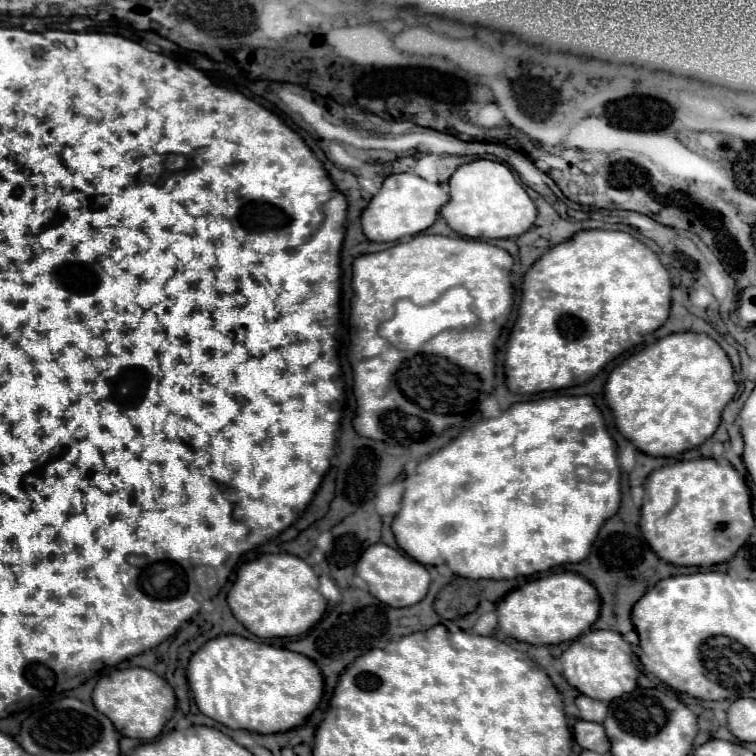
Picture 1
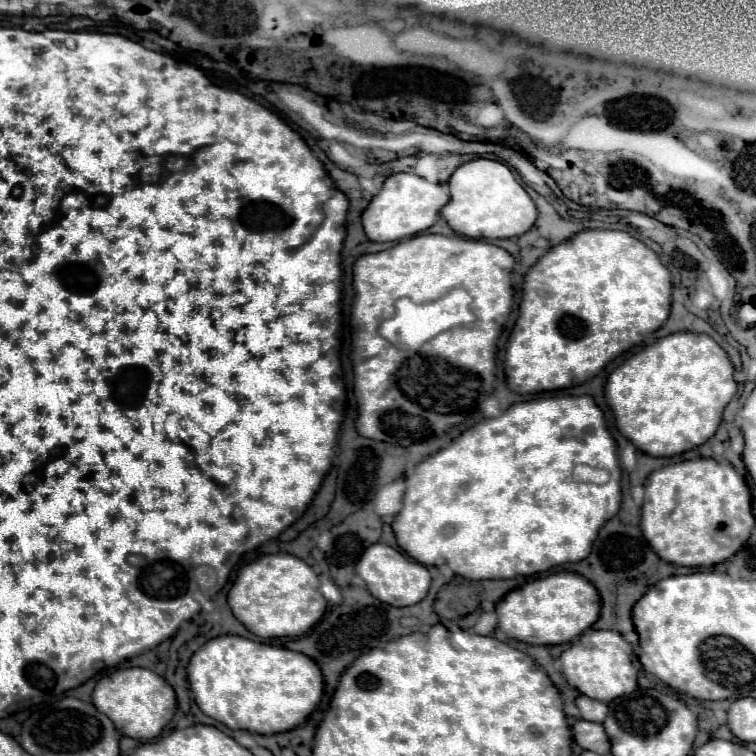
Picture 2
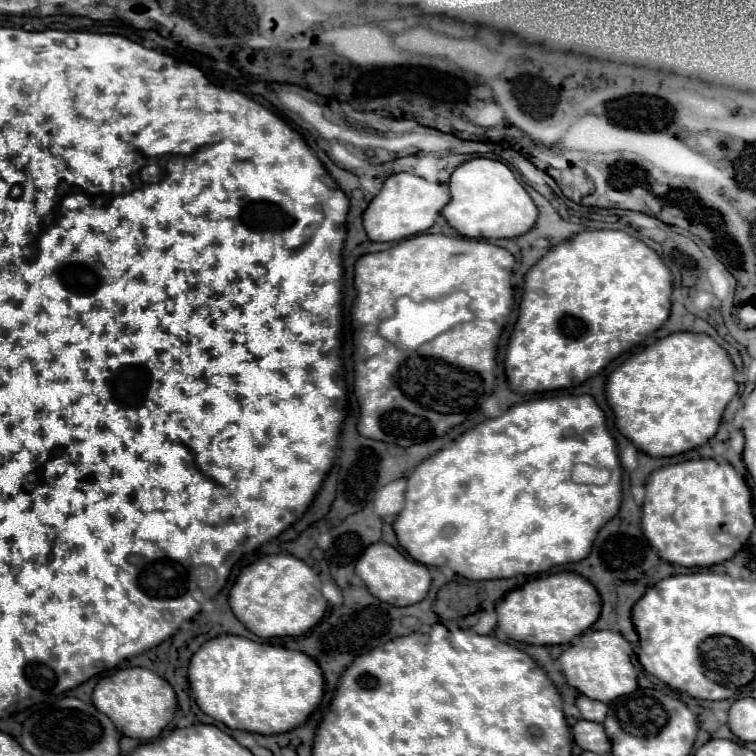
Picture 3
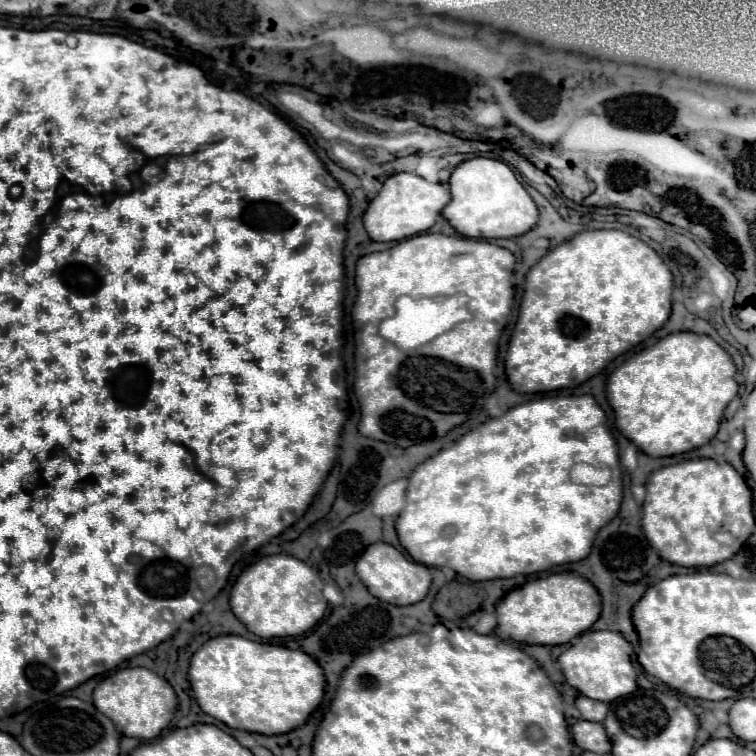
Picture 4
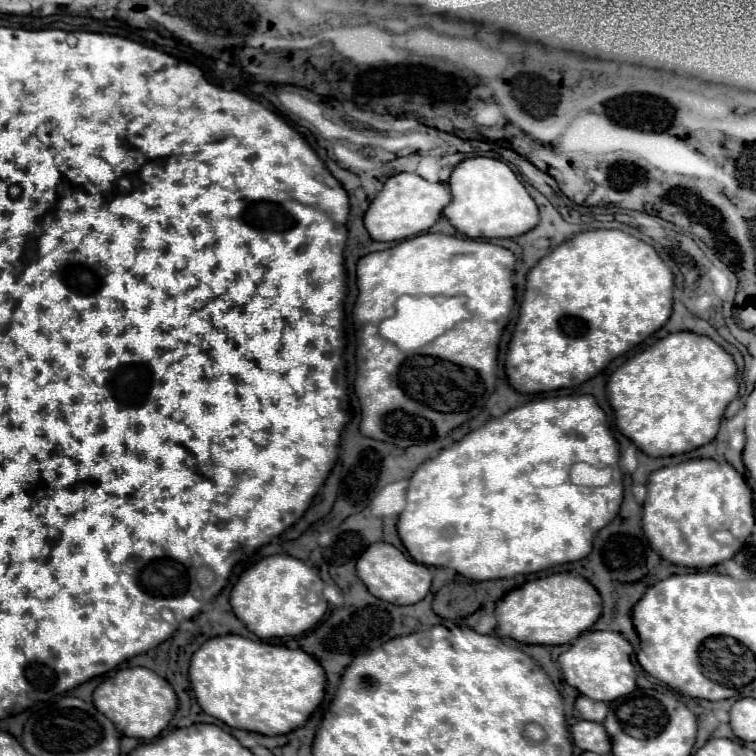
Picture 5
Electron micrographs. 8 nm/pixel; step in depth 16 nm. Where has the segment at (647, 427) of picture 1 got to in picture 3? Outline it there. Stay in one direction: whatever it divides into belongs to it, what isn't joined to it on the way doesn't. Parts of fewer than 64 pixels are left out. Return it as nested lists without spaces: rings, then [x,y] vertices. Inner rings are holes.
[[[676,332],[658,340],[652,348],[646,348],[622,366],[618,366],[606,384],[606,398],[616,416],[616,428],[628,440],[634,442],[648,456],[676,456],[706,444],[718,430],[722,412],[736,396],[738,384],[734,380],[736,366],[728,352],[720,348],[710,336],[694,332]]]

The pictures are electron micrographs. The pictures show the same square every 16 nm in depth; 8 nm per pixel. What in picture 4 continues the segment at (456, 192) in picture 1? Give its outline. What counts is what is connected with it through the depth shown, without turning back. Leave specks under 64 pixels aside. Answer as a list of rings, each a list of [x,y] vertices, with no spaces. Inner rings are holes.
[[[476,156],[458,164],[450,176],[452,200],[442,216],[468,238],[516,238],[536,226],[538,208],[508,164]]]

